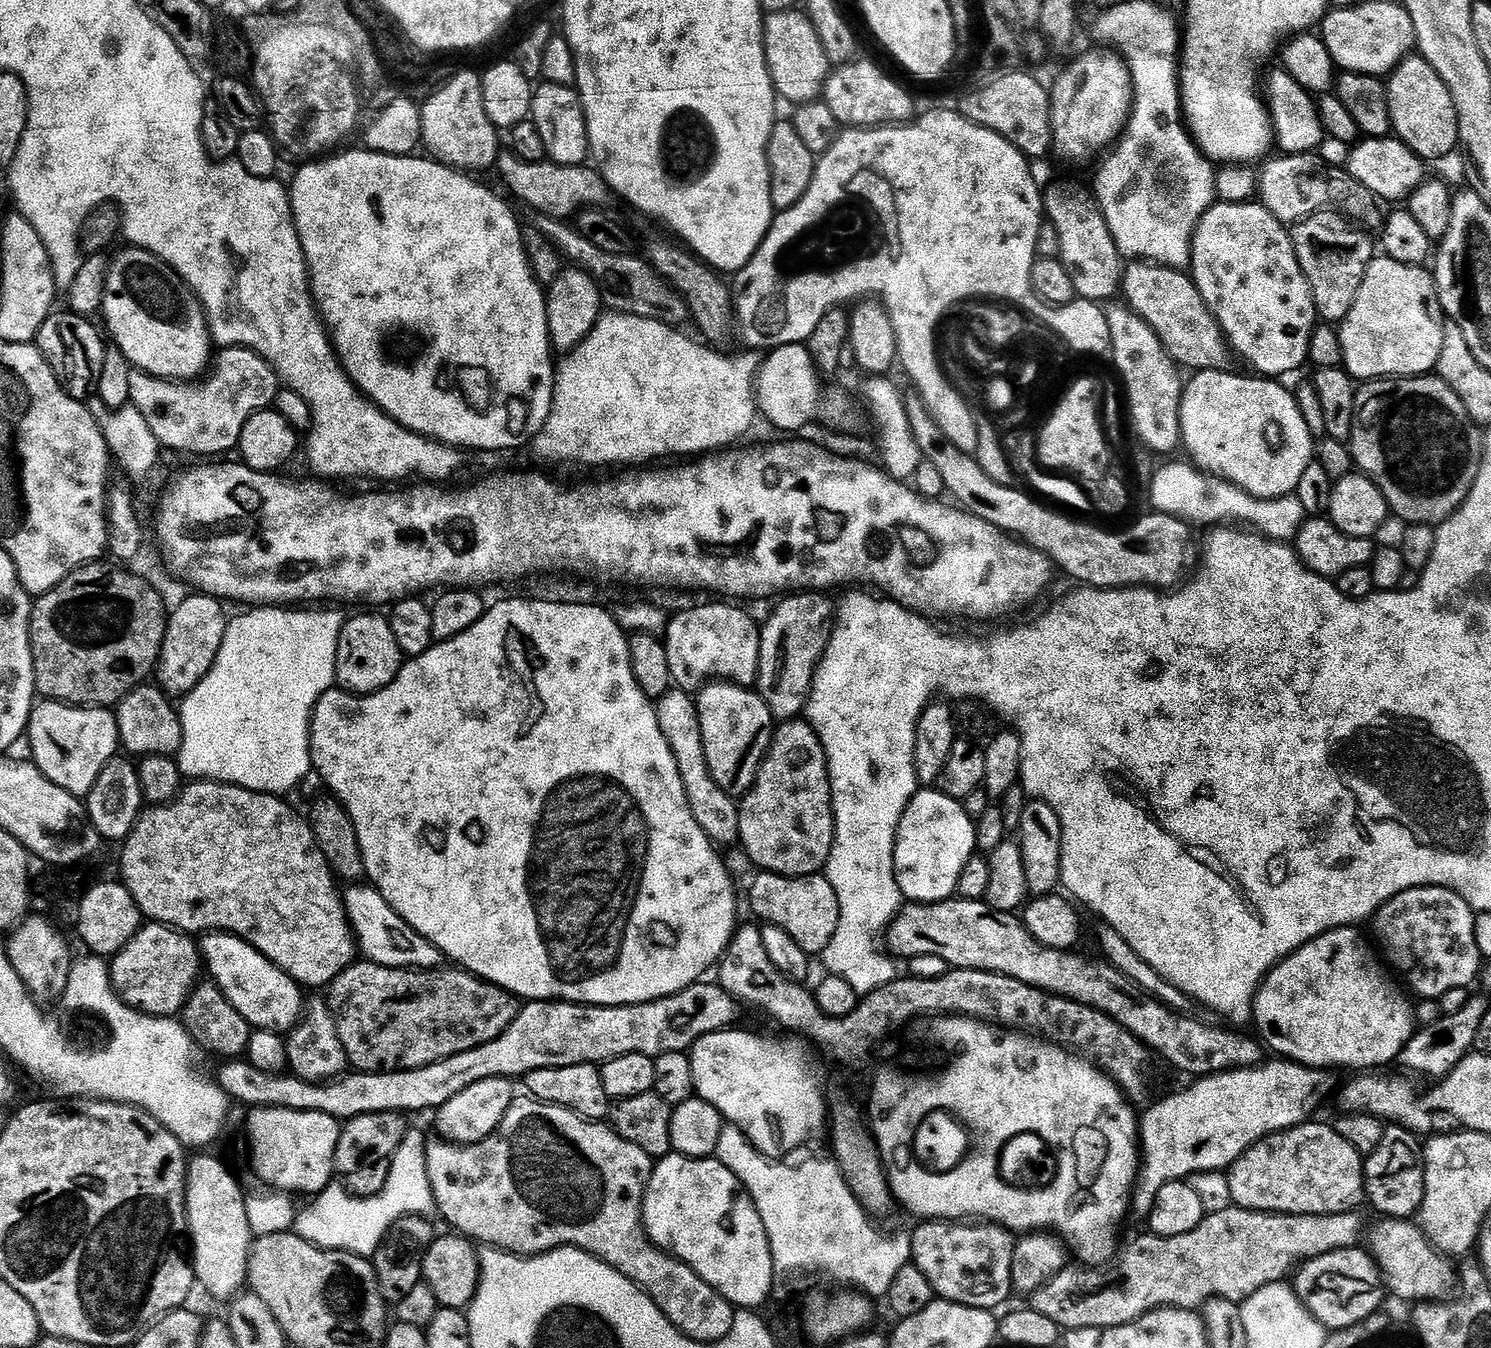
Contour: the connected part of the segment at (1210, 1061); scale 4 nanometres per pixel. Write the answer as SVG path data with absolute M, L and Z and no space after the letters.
M953 898L933 904L905 903L888 924L887 934L888 948L893 957L935 954L953 968L1002 974L1043 992L1053 992L1055 996L1065 996L1068 1000L1090 1006L1121 1024L1126 1031L1138 1037L1145 1048L1155 1055L1157 1052L1170 1067L1192 1076L1188 1078L1233 1072L1235 1068L1259 1068L1265 1063L1265 1045L1255 1035L1243 1036L1240 1033L1243 1031L1228 1026L1215 1028L1192 1016L1184 1016L1188 1014L1183 1011L1168 1008L1161 1000L1155 1000L1149 992L1130 982L1126 974L1103 958L1083 956L1080 950L1054 950L1050 946L1042 946L1042 942L1026 930L1019 915L992 909L983 899Z

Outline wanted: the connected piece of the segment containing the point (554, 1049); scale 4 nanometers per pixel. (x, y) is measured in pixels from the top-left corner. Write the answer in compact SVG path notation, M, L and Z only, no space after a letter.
M697 982L691 984L673 996L664 996L660 1000L651 1000L645 1004L573 1004L555 1000L537 1000L528 1002L521 1007L520 1013L514 1018L511 1026L494 1042L486 1042L486 1046L478 1046L474 1050L466 1050L466 1054L454 1054L442 1062L434 1062L430 1066L422 1066L405 1072L358 1072L345 1074L331 1082L311 1084L291 1074L271 1076L258 1066L248 1063L244 1058L232 1058L220 1068L218 1083L229 1101L248 1104L254 1108L285 1108L286 1110L302 1110L303 1112L321 1112L330 1114L341 1122L353 1120L362 1114L378 1112L424 1112L440 1108L454 1094L462 1094L466 1086L474 1086L474 1082L482 1082L486 1078L502 1076L505 1078L523 1078L529 1072L543 1068L561 1068L562 1066L578 1066L579 1064L601 1065L606 1060L613 1060L622 1054L646 1054L650 1057L664 1055L667 1052L687 1053L692 1045L698 1043L706 1034L722 1032L733 1027L736 1020L738 1002L719 983Z

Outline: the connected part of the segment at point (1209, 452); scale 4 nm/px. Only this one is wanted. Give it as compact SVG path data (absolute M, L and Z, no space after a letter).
M1232 370L1196 372L1193 380L1189 379L1184 385L1180 403L1180 438L1183 447L1188 447L1195 467L1228 480L1258 498L1273 500L1290 496L1295 493L1306 466L1314 463L1314 438L1306 426L1306 418L1302 418L1302 410L1298 410L1295 395L1287 392L1280 385L1283 383L1275 379L1252 376L1235 376Z

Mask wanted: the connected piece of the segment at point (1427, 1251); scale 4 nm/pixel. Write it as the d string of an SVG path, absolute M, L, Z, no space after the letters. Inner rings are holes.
M1391 1218L1377 1219L1377 1224L1367 1233L1370 1251L1380 1267L1387 1291L1411 1302L1428 1302L1441 1297L1448 1288L1448 1279L1453 1279L1454 1272L1448 1269L1449 1261L1432 1247L1424 1236L1419 1223ZM1369 1235L1369 1236L1368 1236ZM1448 1263L1448 1264L1447 1264ZM1392 1291L1392 1292L1391 1292Z

